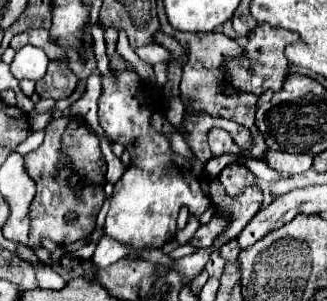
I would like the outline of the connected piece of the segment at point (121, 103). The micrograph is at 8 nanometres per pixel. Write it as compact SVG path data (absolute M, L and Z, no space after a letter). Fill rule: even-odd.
M129 65L129 69L127 69L125 73L117 73L117 71L113 71L113 73L117 75L117 81L113 81L113 79L109 79L109 77L103 77L103 95L101 95L101 99L99 99L99 123L101 123L101 127L103 127L103 131L105 131L105 135L109 137L109 141L119 141L119 143L123 143L123 145L127 147L127 151L129 151L129 155L131 155L131 163L129 163L127 171L123 173L123 177L121 177L119 183L117 183L117 189L115 189L117 193L115 193L115 197L113 197L113 201L111 201L111 209L109 209L107 219L105 219L105 235L109 235L109 237L117 239L119 243L123 243L125 247L129 247L129 253L125 255L125 259L135 261L135 259L139 259L139 253L141 253L141 251L161 249L167 241L171 241L171 239L175 237L176 223L181 205L187 205L189 211L191 211L193 215L197 215L197 217L205 211L207 185L205 185L205 179L201 177L201 167L203 167L203 161L211 157L211 155L209 155L209 145L207 145L207 133L209 133L209 129L221 127L221 129L225 129L225 131L231 133L231 135L249 135L249 131L247 131L243 125L235 123L235 121L213 117L205 113L188 116L185 119L185 129L187 129L187 133L189 133L187 143L189 143L189 147L191 147L191 151L193 151L193 155L195 155L195 163L187 165L181 155L177 155L177 153L171 151L167 137L161 135L159 131L155 131L155 129L149 125L151 109L153 109L155 105L159 105L159 101L157 101L155 95L151 95L149 91L145 91L145 87L141 85L141 79L139 79L137 73L133 71L133 67ZM183 167L189 167L197 177L185 177L185 173L183 173L185 169L183 169Z

